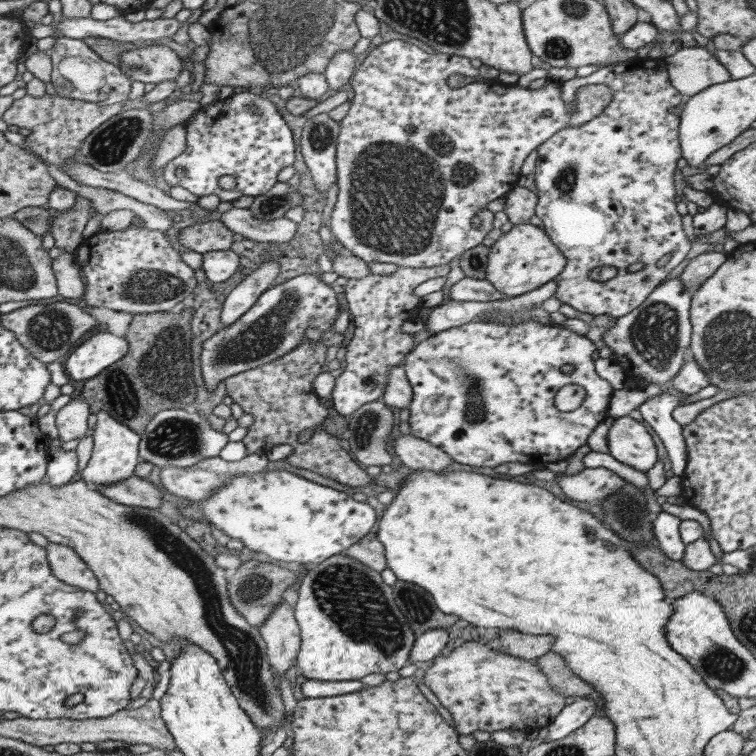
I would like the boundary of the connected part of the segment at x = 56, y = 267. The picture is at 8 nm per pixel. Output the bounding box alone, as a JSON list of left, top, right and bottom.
[51,252,84,298]

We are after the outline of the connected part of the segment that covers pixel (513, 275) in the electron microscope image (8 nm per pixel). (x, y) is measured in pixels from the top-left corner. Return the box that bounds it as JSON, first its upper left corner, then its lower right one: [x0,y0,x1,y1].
[484,223,565,297]

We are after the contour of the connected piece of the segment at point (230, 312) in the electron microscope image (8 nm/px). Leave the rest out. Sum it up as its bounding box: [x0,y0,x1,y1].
[220,261,280,326]

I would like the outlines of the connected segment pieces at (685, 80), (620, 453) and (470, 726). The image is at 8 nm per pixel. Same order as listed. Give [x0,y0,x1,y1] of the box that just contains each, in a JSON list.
[[663,46,730,98],[607,416,657,473],[422,638,564,736]]

